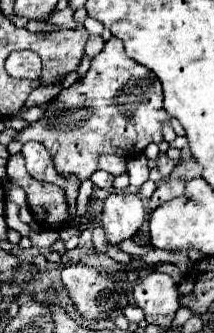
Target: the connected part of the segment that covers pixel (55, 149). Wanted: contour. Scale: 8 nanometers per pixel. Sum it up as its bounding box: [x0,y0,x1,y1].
[16,36,184,182]

